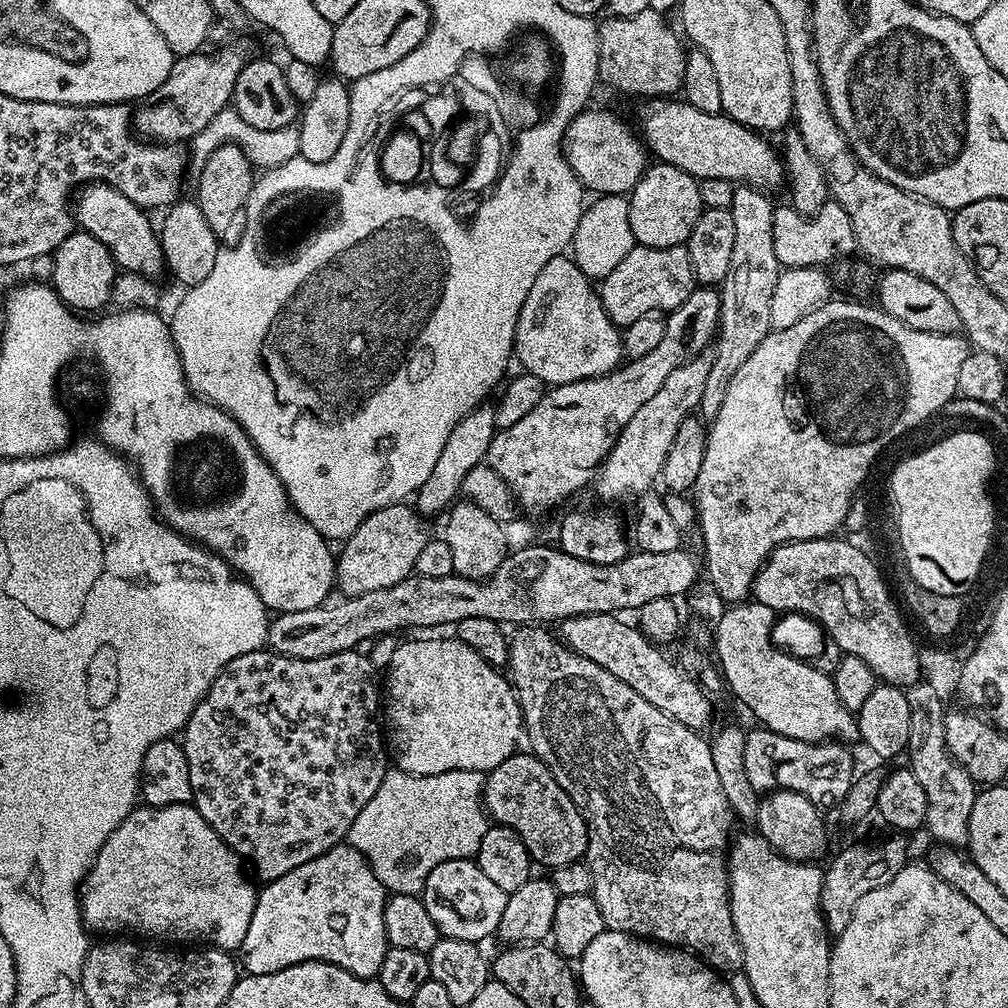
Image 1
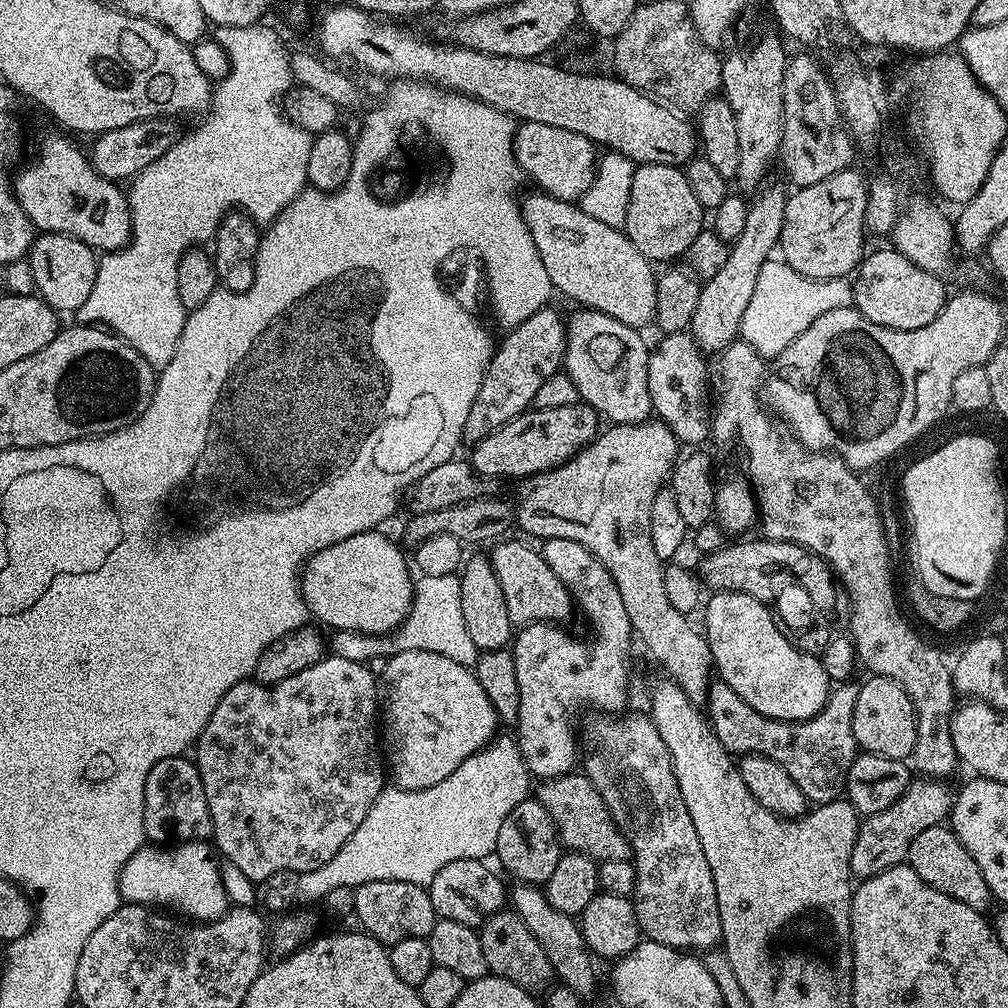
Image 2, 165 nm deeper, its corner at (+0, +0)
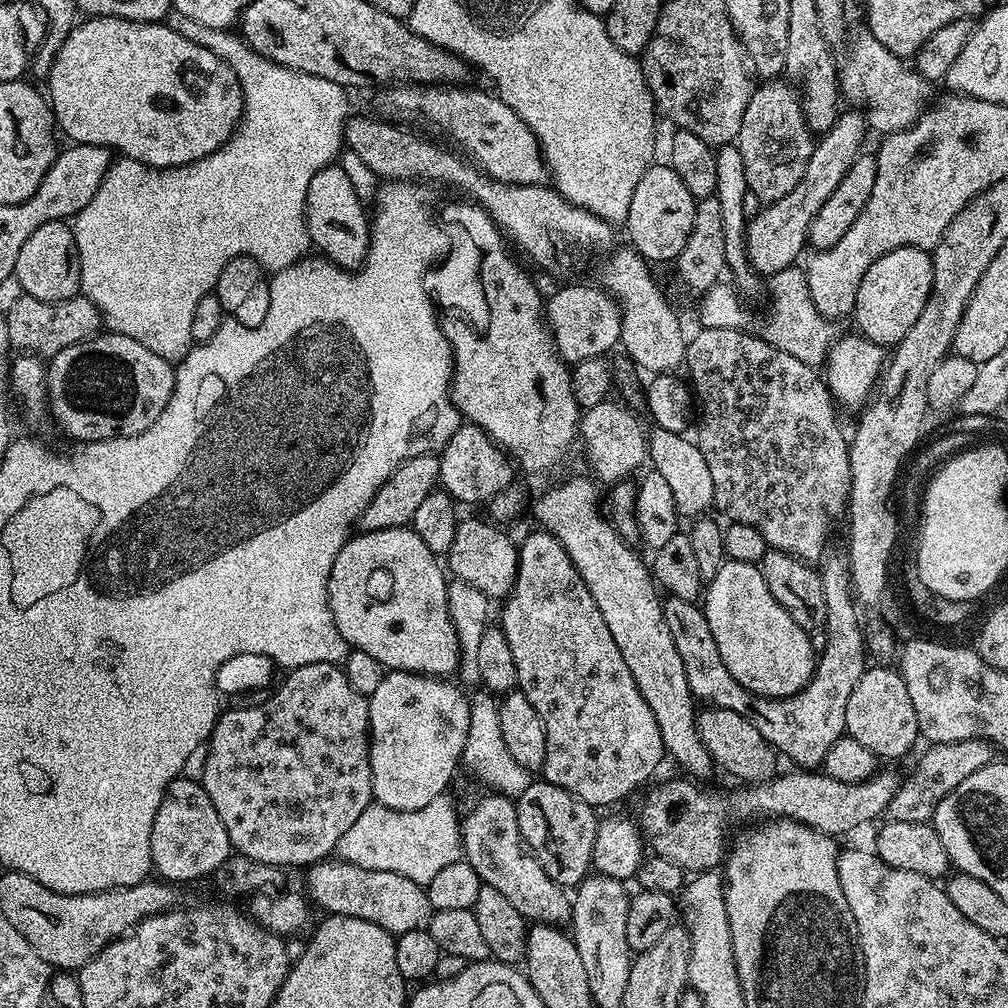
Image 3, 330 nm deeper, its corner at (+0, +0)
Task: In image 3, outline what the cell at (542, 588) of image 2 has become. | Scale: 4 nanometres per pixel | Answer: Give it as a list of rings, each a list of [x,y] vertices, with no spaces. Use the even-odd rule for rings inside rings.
[[[461,519],[454,530],[454,540],[446,553],[446,568],[455,579],[470,582],[489,598],[507,597],[516,581],[517,545],[495,523]],[[496,527],[496,528],[495,528]],[[448,560],[448,564],[447,564]],[[452,571],[452,572],[451,572]]]

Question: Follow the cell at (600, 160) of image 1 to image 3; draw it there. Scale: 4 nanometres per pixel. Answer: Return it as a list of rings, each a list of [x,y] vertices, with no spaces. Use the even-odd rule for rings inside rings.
[[[401,84],[399,86],[388,86],[383,89],[384,92],[380,97],[377,98],[376,104],[380,107],[379,115],[381,117],[387,118],[392,122],[408,122],[404,120],[416,120],[421,116],[422,119],[425,120],[426,123],[429,124],[432,128],[437,128],[438,131],[441,132],[444,136],[449,136],[450,139],[453,140],[454,143],[457,144],[455,147],[459,149],[461,153],[472,164],[474,164],[477,168],[480,169],[481,172],[484,173],[485,176],[501,183],[501,184],[539,184],[543,185],[545,181],[549,179],[548,175],[548,165],[544,162],[544,154],[540,150],[540,143],[538,142],[538,138],[528,126],[526,126],[526,122],[522,122],[522,118],[518,118],[518,114],[514,110],[510,110],[510,106],[506,106],[506,102],[502,102],[500,97],[493,94],[491,91],[488,92],[479,92],[476,88],[468,88],[469,86],[429,86],[427,84]]]

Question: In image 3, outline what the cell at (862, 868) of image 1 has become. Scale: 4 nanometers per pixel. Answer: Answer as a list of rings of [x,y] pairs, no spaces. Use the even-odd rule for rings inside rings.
[[[967,740],[966,742],[954,742],[953,744],[934,744],[925,747],[924,757],[916,764],[916,769],[907,777],[903,777],[900,789],[890,800],[887,815],[894,820],[902,822],[922,822],[929,823],[932,815],[936,813],[938,802],[958,786],[958,782],[963,782],[965,778],[970,778],[974,770],[982,770],[982,766],[993,763],[993,745],[987,740]]]

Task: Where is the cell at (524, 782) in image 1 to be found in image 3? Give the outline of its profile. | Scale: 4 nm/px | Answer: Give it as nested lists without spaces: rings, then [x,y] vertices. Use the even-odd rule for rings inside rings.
[[[820,770],[792,771],[796,772],[788,772],[785,776],[777,774],[765,784],[737,787],[740,789],[729,796],[703,792],[696,785],[699,783],[688,778],[672,780],[657,788],[649,787],[648,797],[640,804],[640,835],[655,855],[674,862],[689,873],[705,872],[711,868],[719,869],[726,859],[726,845],[730,840],[728,823],[732,816],[736,820],[745,816],[748,822],[761,818],[796,820],[828,836],[840,838],[843,832],[852,832],[859,824],[870,823],[875,816],[883,817],[902,781],[899,775],[896,777],[884,770],[877,771],[861,784],[838,782]]]

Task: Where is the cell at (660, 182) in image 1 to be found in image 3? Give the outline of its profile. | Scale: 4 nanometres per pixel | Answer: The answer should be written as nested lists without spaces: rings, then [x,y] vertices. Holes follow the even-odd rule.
[[[656,162],[638,178],[638,186],[634,186],[634,198],[630,198],[630,210],[626,221],[631,247],[635,248],[645,260],[675,261],[676,256],[686,246],[694,226],[694,214],[697,201],[686,190],[682,178],[667,163]]]

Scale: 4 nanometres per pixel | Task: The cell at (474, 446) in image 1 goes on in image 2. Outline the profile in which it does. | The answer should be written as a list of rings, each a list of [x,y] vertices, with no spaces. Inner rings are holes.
[[[552,306],[539,308],[534,314],[530,314],[530,318],[526,318],[523,327],[512,330],[507,343],[494,348],[492,360],[482,378],[482,386],[478,386],[478,398],[474,398],[474,406],[470,406],[470,414],[466,414],[463,443],[475,446],[482,438],[494,434],[494,430],[506,426],[506,422],[510,422],[521,416],[523,412],[529,411],[534,402],[534,394],[538,394],[542,382],[546,382],[546,378],[550,378],[555,372],[561,371],[564,362],[564,345],[567,343],[565,317],[563,315],[560,317],[552,309]]]

